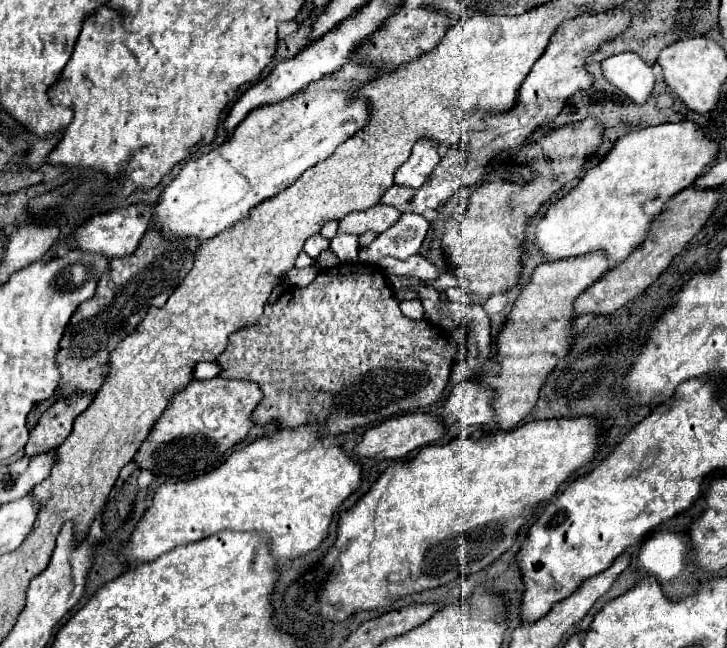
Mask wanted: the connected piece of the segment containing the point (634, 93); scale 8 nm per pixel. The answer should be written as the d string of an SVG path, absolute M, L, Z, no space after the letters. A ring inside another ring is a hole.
M623 52L607 58L601 64L601 70L605 80L617 90L621 90L635 104L643 104L655 84L651 66L633 52Z

